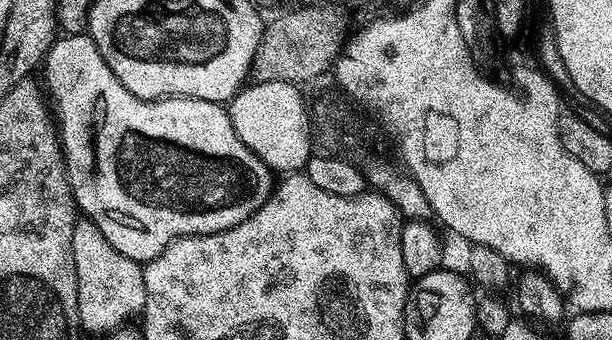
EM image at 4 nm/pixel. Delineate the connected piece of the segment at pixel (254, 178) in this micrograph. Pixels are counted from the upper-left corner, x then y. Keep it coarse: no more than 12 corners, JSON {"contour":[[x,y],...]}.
{"contour":[[88,34],[44,88],[74,203],[124,258],[276,180],[223,105],[136,98]]}

